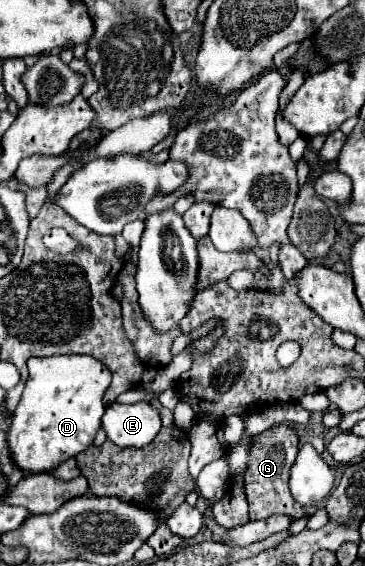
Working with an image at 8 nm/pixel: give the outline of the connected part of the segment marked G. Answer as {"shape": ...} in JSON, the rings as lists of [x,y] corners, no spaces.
{"shape":[[[289,425],[269,427],[261,435],[253,437],[245,471],[245,495],[249,501],[251,521],[265,519],[275,513],[289,515],[289,509],[303,509],[287,489],[279,491],[279,487],[287,487],[289,469],[295,463],[295,457],[297,457],[297,433]]]}

